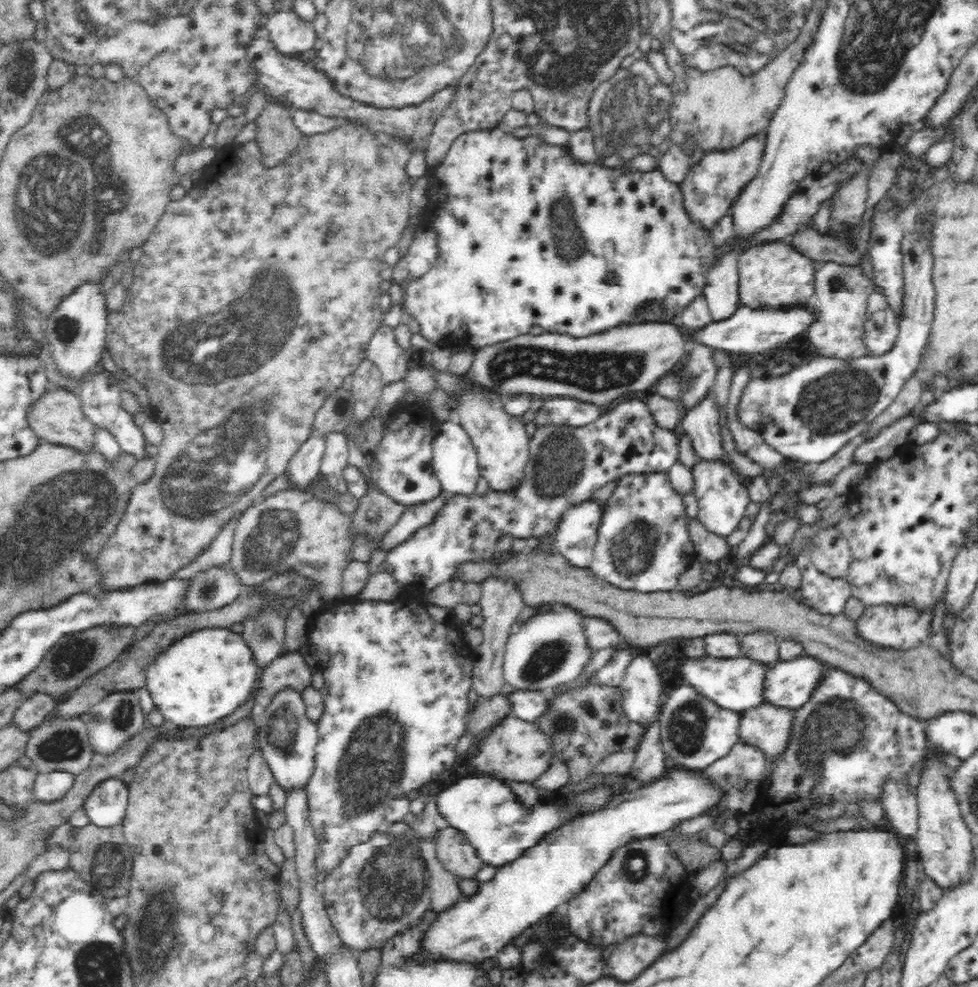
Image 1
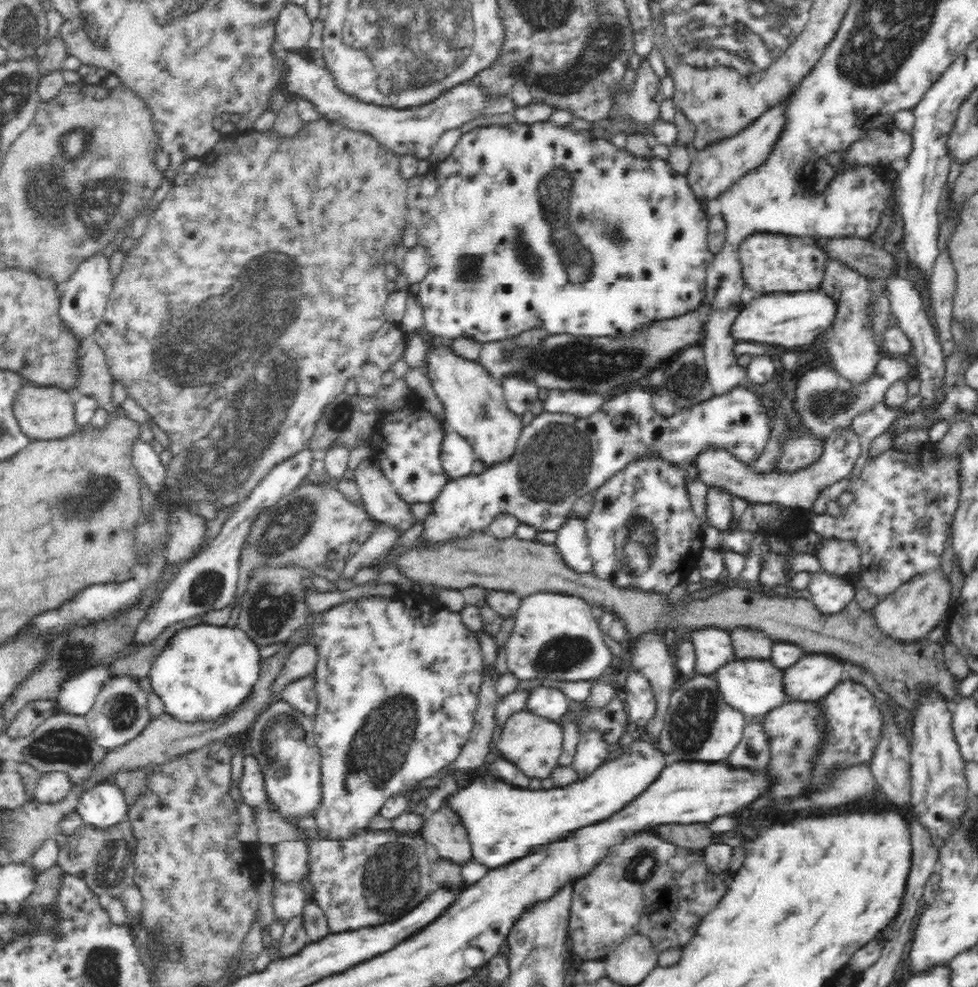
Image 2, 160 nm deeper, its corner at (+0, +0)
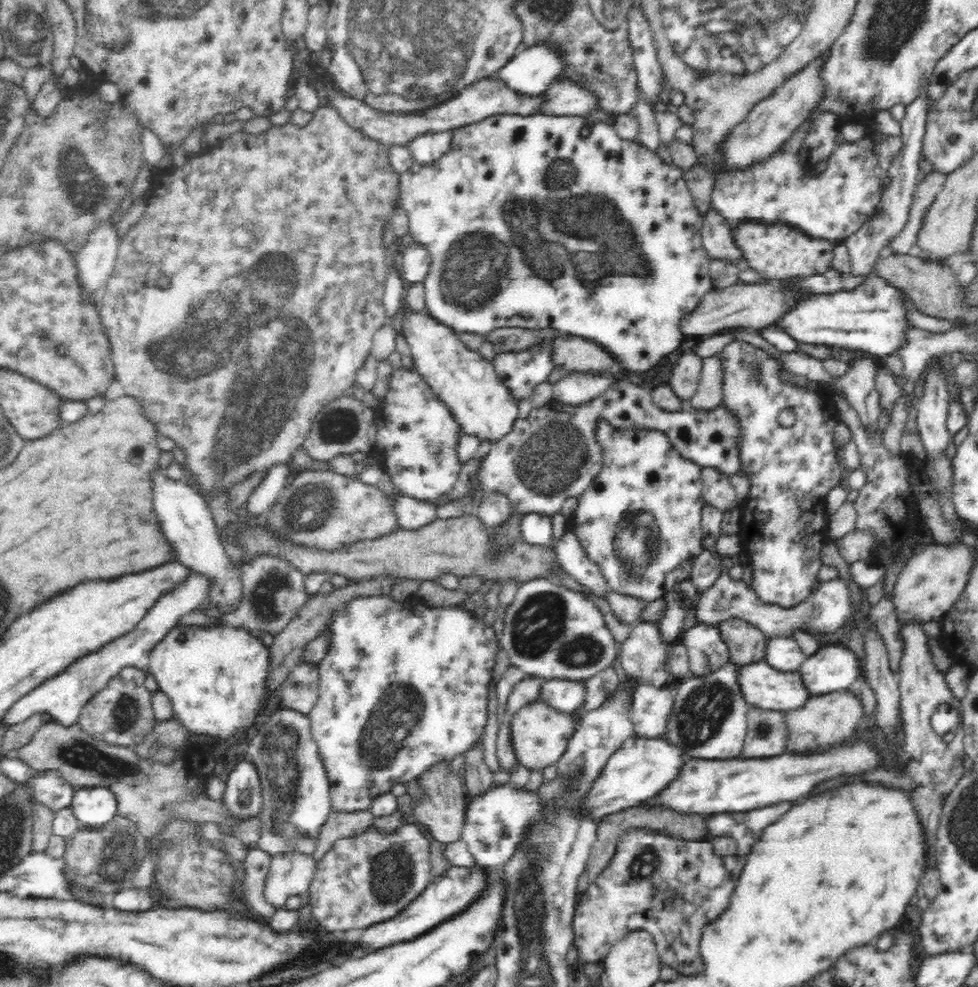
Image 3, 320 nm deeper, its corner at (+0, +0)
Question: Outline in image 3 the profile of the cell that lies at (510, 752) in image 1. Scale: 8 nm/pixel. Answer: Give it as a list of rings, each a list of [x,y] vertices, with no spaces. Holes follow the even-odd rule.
[[[539,700],[517,710],[509,722],[509,729],[517,761],[524,768],[530,768],[534,772],[542,772],[558,762],[566,752],[570,737],[574,734],[571,714],[560,714]]]

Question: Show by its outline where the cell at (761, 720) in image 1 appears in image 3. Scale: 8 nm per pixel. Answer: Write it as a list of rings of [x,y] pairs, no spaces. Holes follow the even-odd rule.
[[[837,691],[819,697],[808,697],[803,705],[783,711],[783,723],[787,730],[784,750],[794,756],[812,756],[828,752],[853,737],[855,728],[863,716],[860,698],[849,691]]]

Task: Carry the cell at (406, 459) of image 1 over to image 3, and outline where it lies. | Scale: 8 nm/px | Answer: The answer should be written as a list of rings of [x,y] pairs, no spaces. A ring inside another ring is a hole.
[[[398,368],[394,369],[390,376],[390,384],[378,415],[377,438],[370,455],[384,467],[388,478],[401,495],[432,502],[450,491],[462,472],[455,449],[456,439],[460,433],[446,405],[434,396],[432,389],[425,384],[417,371]]]

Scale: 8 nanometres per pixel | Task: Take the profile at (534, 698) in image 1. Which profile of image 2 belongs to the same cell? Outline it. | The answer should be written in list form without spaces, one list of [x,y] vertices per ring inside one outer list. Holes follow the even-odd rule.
[[[551,684],[531,689],[526,697],[523,710],[545,718],[558,721],[571,706],[571,701]]]

